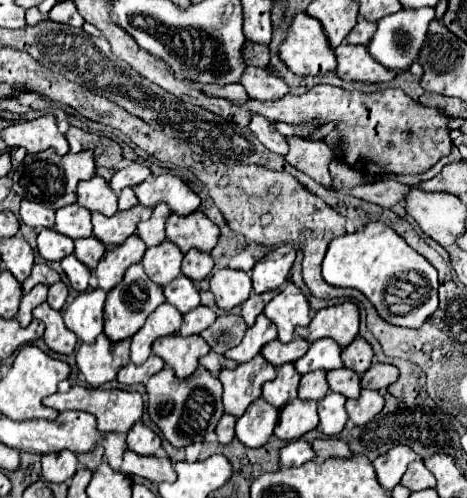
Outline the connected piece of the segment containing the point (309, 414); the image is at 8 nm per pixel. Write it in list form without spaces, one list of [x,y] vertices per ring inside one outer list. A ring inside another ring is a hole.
[[[292,400],[292,404],[286,404],[280,410],[280,420],[276,424],[274,434],[288,442],[288,440],[298,440],[306,432],[318,426],[318,402],[316,400]]]

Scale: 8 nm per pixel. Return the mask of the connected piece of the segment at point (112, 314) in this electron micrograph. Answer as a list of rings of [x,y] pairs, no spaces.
[[[134,264],[132,268],[128,268],[124,280],[116,288],[112,288],[112,292],[106,294],[104,334],[110,340],[132,338],[142,328],[142,324],[146,322],[150,312],[156,306],[160,306],[162,302],[164,302],[164,288],[160,288],[158,284],[152,284],[152,280],[148,280],[148,274],[144,272],[142,264]]]

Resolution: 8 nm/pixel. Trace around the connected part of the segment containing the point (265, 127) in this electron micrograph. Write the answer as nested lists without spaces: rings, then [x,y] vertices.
[[[254,114],[252,120],[250,120],[250,124],[248,124],[248,128],[258,136],[258,140],[260,140],[268,150],[272,150],[272,152],[276,152],[276,154],[280,154],[280,156],[286,156],[288,144],[286,144],[286,140],[284,140],[284,136],[276,130],[274,122],[270,122],[268,118],[264,118],[264,116],[260,116],[260,114]]]

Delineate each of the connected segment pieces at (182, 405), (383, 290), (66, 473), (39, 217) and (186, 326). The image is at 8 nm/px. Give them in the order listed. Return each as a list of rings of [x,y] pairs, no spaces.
[[[166,366],[146,382],[146,390],[150,418],[160,426],[162,436],[174,446],[188,446],[204,440],[204,436],[216,428],[220,416],[224,414],[220,380],[200,366],[188,378],[174,376],[172,368]]]
[[[370,222],[362,230],[334,238],[322,262],[322,276],[332,286],[348,286],[364,292],[380,316],[396,326],[420,328],[438,308],[436,268],[382,222]]]
[[[58,452],[58,454],[48,454],[42,456],[42,476],[46,482],[64,482],[74,476],[78,470],[78,460],[74,452]]]
[[[22,200],[20,204],[20,218],[24,224],[40,230],[40,228],[52,228],[54,226],[54,210],[40,206],[30,200]]]
[[[198,306],[192,312],[184,314],[184,322],[182,322],[182,336],[190,336],[190,334],[200,334],[202,330],[206,330],[212,322],[216,320],[216,314],[212,308],[208,306]]]

